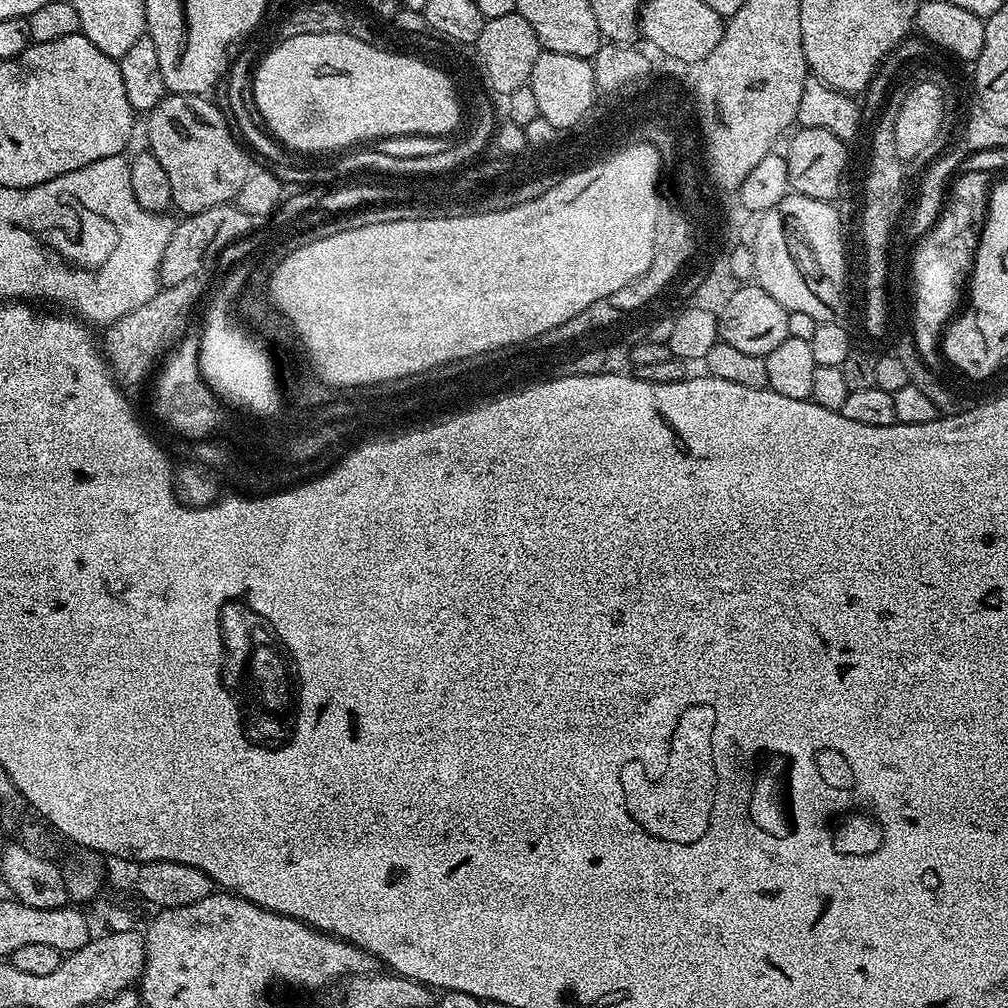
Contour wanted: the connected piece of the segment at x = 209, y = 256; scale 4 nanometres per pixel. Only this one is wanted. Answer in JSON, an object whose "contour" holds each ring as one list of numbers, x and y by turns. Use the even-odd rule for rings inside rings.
{"contour":[[235,203,223,204,222,206,214,206,210,210,202,210,201,212,193,212,183,217,184,221,177,223,172,230,170,242,166,242,166,252,162,254,162,262,160,263,160,283,167,286,169,284,177,284,178,282,186,282,186,278,191,276,199,277,200,271,204,268,207,260,216,260,225,248,231,245,231,242,240,237,247,237,253,230,253,217,237,208]]}

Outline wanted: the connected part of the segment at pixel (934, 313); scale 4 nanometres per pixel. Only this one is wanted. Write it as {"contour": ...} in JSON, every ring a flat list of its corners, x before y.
{"contour":[[962,172,955,177,956,185,951,185,946,207,910,256,910,280,914,285,914,296,920,300,920,345,917,348,924,348,921,356,923,359,928,356,927,360,942,360,942,356,932,356,932,340,941,343,942,333,957,311,956,303,960,300,960,291,963,288,965,291,972,265,976,262,984,218,988,215,990,179,987,174]]}

